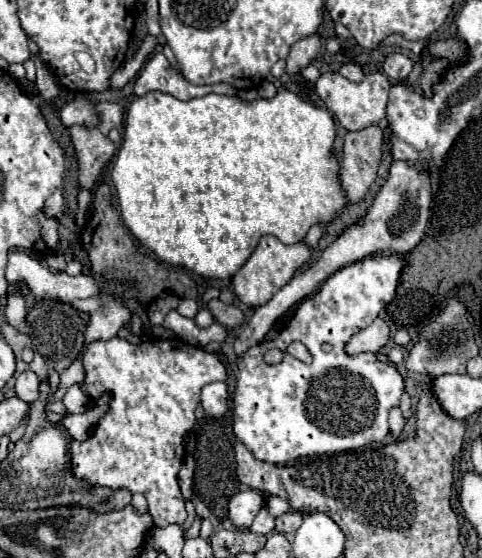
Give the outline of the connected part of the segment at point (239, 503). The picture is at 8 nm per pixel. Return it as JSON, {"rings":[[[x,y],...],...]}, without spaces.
{"rings":[[[259,490],[237,492],[229,500],[229,518],[237,528],[249,528],[257,512],[265,506],[265,496]]]}

